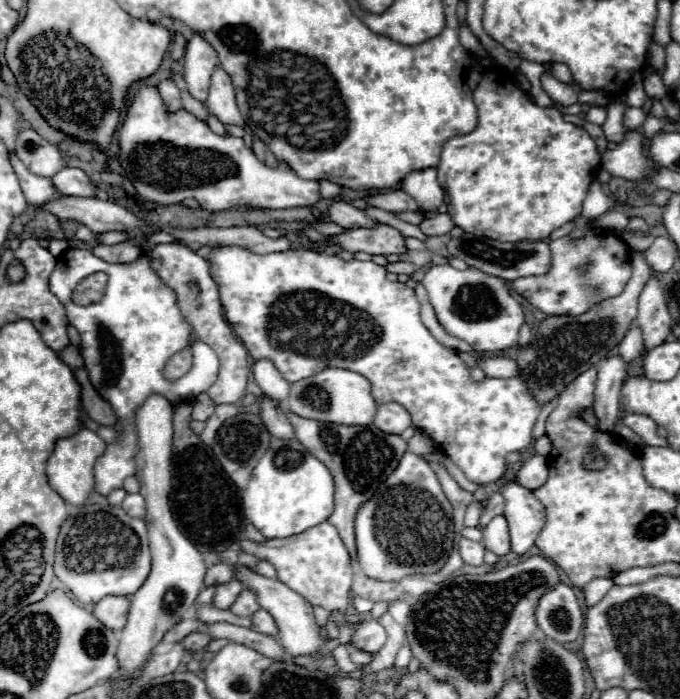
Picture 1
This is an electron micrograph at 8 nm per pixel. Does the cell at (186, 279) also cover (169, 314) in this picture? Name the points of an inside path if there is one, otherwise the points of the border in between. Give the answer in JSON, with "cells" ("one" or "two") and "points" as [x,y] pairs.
{"cells":"two","points":[[146,253],[154,264],[155,272],[163,279],[167,286],[170,286],[176,292],[177,304],[194,328],[190,339],[191,342]]}

